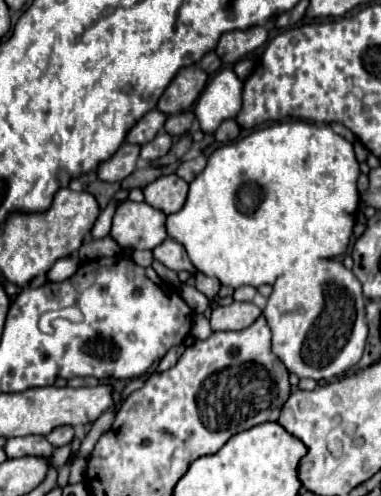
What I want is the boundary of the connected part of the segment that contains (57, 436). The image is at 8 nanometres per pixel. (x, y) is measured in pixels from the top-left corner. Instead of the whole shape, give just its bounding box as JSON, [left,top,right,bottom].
[47,426,73,448]

